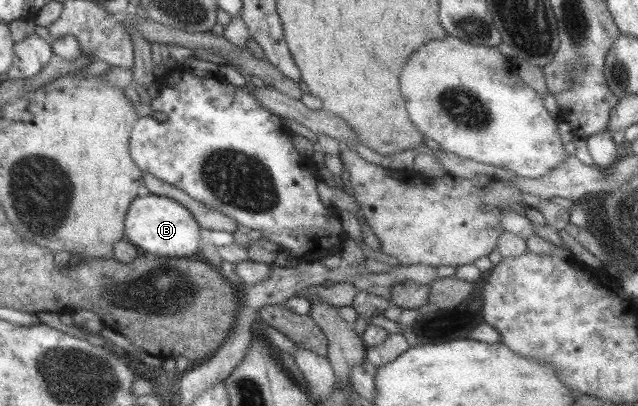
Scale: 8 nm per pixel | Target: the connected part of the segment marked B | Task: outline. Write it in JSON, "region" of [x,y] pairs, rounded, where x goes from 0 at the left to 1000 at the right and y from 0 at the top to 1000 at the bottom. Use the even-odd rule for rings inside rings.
{"region":[[[234,478],[213,485],[196,520],[194,589],[212,603],[221,623],[263,633],[312,631],[313,557],[301,527],[277,495]]]}

